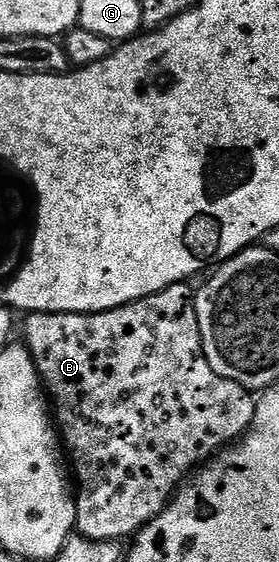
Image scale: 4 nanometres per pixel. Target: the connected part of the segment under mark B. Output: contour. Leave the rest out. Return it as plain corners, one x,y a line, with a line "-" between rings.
186,282
169,285
164,291
155,295
147,295
123,307
114,307
108,311
80,313
77,311
33,311
26,316
23,323
25,345
35,362
35,368
43,381
50,406
53,408
53,419
57,430
69,452
69,463
77,480
77,498
75,500
75,522
78,534
91,539
94,543
127,541
139,534
139,531
150,519
160,515
171,502
177,488
208,459
220,451
242,439
251,427
255,416
256,396
247,388
237,385
237,381
229,381
221,377
209,365
205,357
205,349
201,341
201,329
195,312
195,297
192,288

